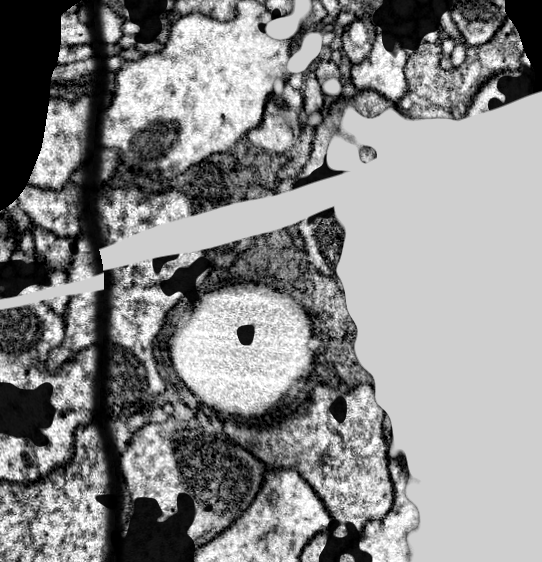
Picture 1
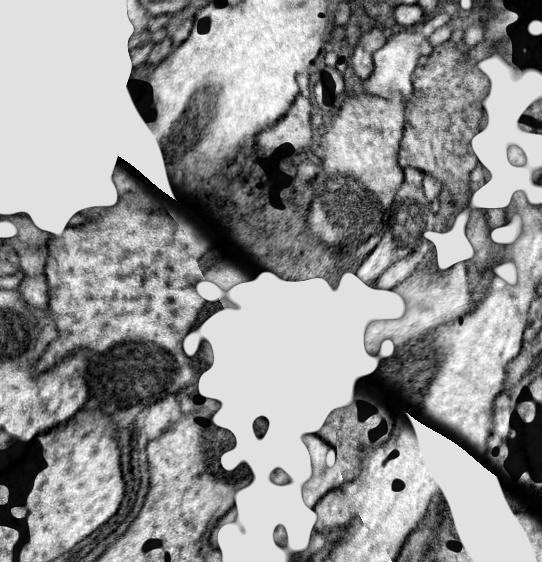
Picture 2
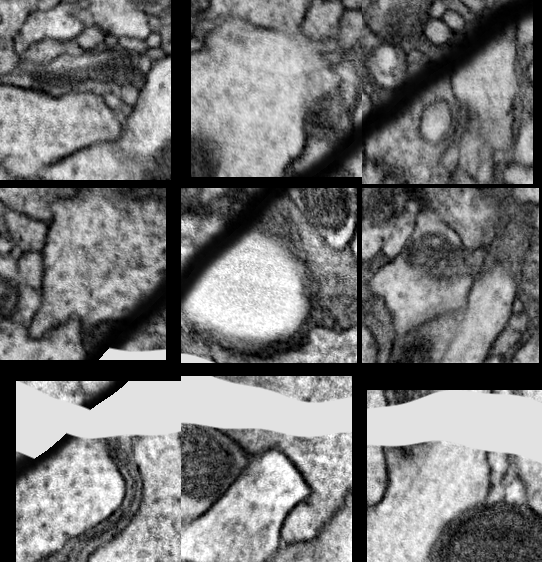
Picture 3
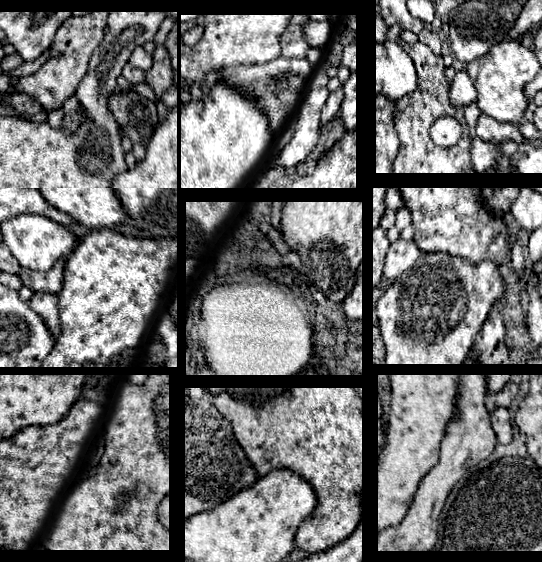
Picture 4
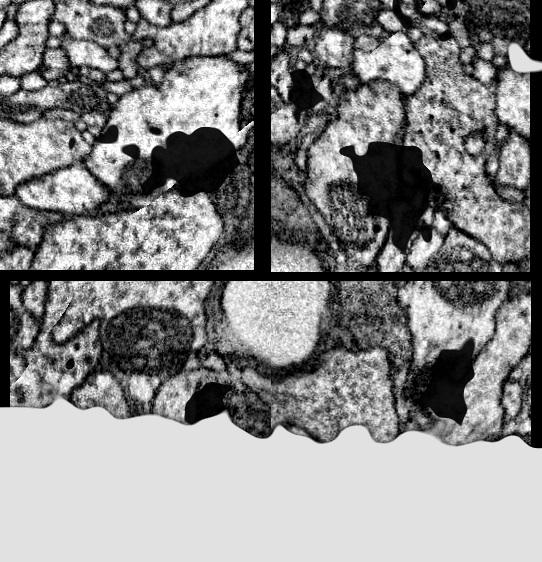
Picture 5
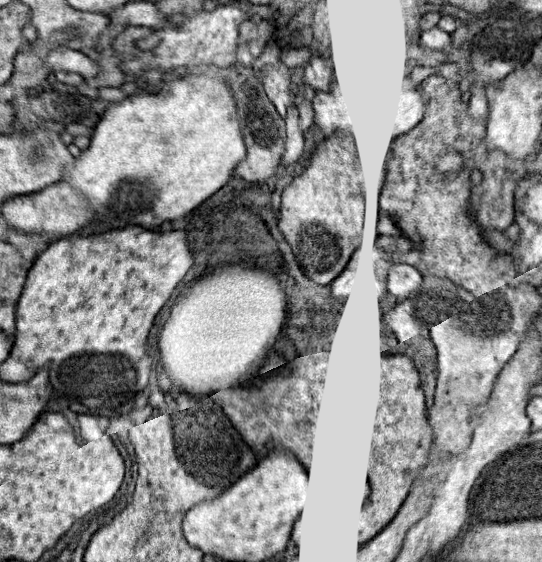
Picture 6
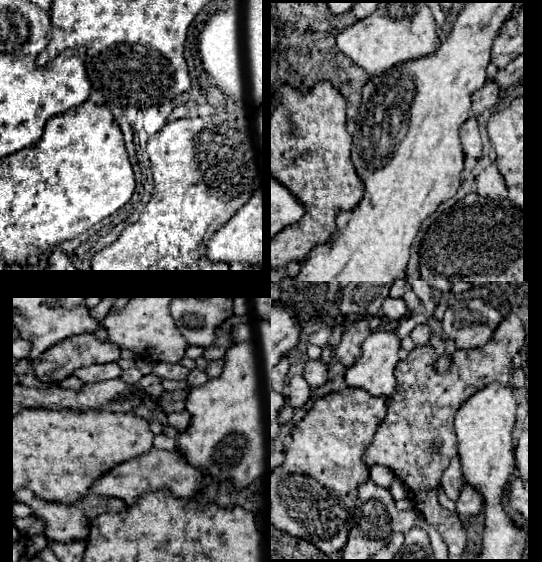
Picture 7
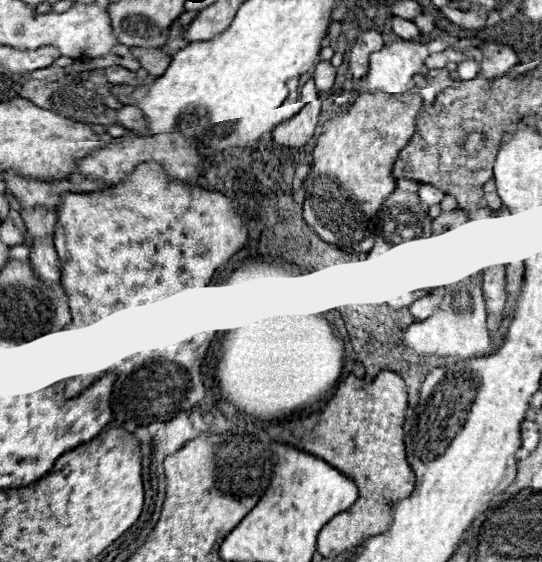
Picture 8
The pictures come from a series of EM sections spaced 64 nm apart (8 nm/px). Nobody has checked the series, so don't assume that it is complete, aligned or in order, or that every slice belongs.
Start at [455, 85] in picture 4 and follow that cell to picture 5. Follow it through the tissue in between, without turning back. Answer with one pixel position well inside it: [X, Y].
[484, 71]

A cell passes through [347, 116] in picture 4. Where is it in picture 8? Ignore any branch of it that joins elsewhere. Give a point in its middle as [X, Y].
[391, 72]

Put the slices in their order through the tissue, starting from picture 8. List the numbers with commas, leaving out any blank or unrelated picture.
8, 2, 7, 1, 3, 5, 6, 4

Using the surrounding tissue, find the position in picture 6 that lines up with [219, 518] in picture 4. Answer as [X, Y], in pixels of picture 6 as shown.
[222, 504]

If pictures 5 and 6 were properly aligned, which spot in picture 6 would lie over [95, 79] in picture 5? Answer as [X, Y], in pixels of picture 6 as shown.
[75, 86]

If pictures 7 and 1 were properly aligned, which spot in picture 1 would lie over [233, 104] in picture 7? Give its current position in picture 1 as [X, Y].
[207, 410]

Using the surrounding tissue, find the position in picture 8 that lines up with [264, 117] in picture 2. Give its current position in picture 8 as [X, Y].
[279, 118]

